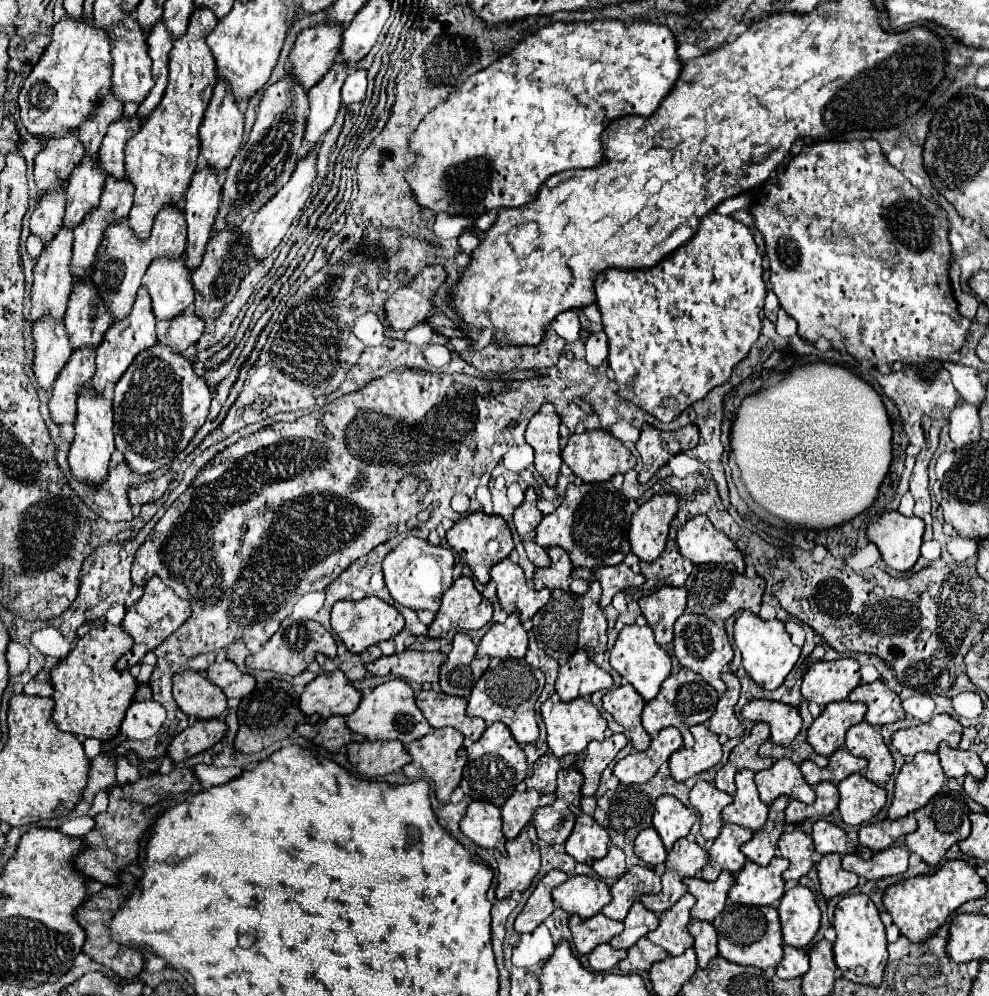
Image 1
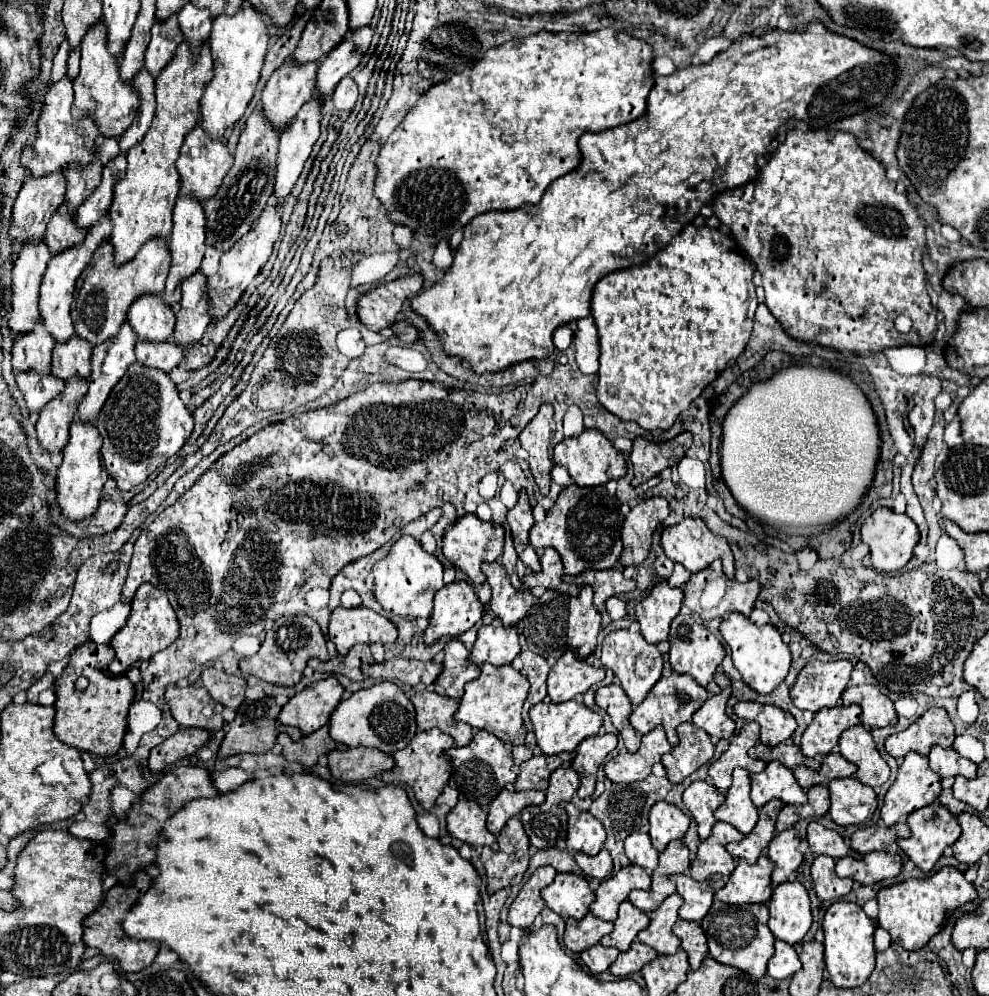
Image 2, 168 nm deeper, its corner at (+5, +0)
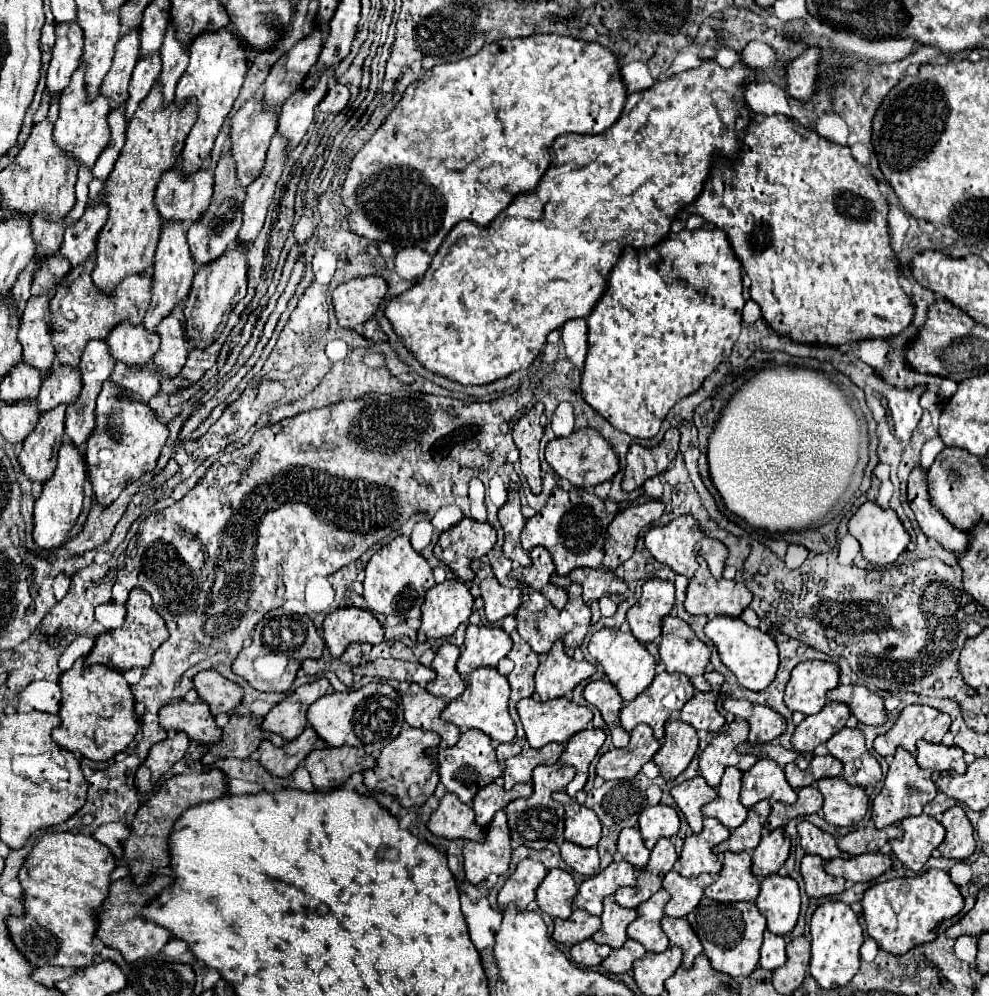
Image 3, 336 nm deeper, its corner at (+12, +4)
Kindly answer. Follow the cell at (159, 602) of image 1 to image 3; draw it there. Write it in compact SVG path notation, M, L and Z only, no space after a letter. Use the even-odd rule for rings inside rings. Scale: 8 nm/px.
M131 590L129 600L127 600L127 616L121 628L113 630L113 632L105 632L99 634L93 650L87 654L85 658L85 666L93 666L93 664L105 664L109 668L115 670L131 670L131 668L147 668L151 664L153 652L167 640L167 628L163 618L157 614L157 610L153 608L151 596L145 590Z

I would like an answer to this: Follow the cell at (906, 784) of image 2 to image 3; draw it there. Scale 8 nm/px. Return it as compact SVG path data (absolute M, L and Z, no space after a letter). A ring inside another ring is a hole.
M899 748L895 752L895 758L889 766L889 772L887 772L887 778L883 782L883 788L881 792L875 796L873 800L873 812L871 812L871 818L875 822L875 828L885 828L885 826L891 826L891 824L899 824L903 818L909 818L909 816L919 816L925 808L925 804L929 804L937 794L937 788L931 780L931 770L923 770L917 766L915 758Z

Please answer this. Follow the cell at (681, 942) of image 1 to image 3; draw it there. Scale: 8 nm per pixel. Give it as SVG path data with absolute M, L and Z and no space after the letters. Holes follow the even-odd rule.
M665 890L655 892L647 902L635 908L637 918L627 928L629 938L641 942L649 952L665 952L669 948L669 940L659 926L667 902L669 902L669 894Z

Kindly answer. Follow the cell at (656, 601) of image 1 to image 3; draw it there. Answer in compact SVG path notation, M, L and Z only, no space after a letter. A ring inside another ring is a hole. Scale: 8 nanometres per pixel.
M651 578L643 584L643 594L627 612L627 622L633 636L649 644L661 636L661 618L671 612L675 604L675 588L671 580Z

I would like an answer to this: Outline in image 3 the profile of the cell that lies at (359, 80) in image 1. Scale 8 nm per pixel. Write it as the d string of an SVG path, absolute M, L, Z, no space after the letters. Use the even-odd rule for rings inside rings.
M337 84L337 86L333 86L333 88L327 92L327 96L321 100L319 110L325 112L325 114L337 114L337 112L341 112L341 110L347 106L349 98L351 98L351 94L349 94L347 86Z

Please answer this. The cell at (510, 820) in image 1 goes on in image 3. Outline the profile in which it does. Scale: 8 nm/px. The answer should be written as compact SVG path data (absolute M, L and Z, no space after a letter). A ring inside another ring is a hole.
M487 784L485 788L481 788L475 798L471 808L475 810L475 822L485 828L491 818L495 816L497 810L503 810L511 800L515 798L523 798L523 796L531 796L533 794L533 786L531 784L515 784L511 790L505 790L497 784Z

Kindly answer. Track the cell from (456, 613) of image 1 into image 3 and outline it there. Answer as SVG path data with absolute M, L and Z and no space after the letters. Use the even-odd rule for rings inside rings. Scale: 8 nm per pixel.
M445 580L433 586L425 594L421 606L421 628L417 630L417 640L427 642L435 638L451 636L461 622L471 616L473 596L469 588L459 580Z

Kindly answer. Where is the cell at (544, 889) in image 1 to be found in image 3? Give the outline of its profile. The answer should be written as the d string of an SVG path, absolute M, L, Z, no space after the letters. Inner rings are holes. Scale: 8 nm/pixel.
M525 858L517 864L515 872L507 878L503 888L499 890L499 908L505 908L509 902L515 902L519 908L527 908L531 900L535 900L535 890L543 882L547 870L541 862Z

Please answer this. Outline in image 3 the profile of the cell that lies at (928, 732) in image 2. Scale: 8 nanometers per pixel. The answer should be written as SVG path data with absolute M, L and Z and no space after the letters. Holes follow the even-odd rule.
M905 706L893 728L875 738L873 748L879 756L893 756L897 746L915 754L917 740L939 744L949 732L951 718L931 706Z

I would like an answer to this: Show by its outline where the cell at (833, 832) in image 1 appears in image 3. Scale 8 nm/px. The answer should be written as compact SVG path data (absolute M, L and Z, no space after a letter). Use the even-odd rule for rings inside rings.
M799 822L797 824L799 830L799 840L801 840L801 848L807 854L815 854L821 856L823 860L831 860L831 858L849 858L847 854L843 854L837 848L837 840L835 836L819 830L817 826L813 826L811 822Z

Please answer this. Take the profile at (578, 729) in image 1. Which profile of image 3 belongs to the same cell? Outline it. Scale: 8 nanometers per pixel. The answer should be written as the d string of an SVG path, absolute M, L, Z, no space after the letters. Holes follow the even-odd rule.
M523 698L517 702L517 714L521 718L527 742L531 748L543 748L549 742L567 742L573 734L585 730L593 718L593 712L587 706L577 706L575 702L567 698L555 698L555 700L533 700L533 698Z

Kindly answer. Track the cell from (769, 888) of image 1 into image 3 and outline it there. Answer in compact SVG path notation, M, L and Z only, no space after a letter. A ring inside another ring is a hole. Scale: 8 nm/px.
M725 852L723 856L723 868L717 880L705 888L705 896L717 902L753 902L759 892L759 880L751 874L751 856L747 852Z

